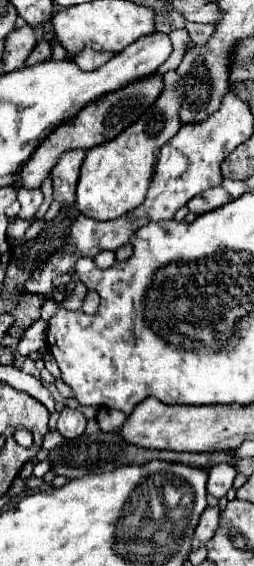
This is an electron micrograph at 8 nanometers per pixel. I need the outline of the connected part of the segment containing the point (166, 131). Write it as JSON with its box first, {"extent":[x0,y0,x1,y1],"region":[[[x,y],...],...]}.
{"extent":[75,70,181,220],"region":[[[169,70],[163,76],[163,92],[155,100],[155,104],[133,126],[123,130],[119,138],[113,138],[111,142],[87,152],[81,164],[81,176],[75,200],[75,206],[81,210],[81,214],[97,220],[113,220],[117,216],[127,214],[129,210],[135,210],[145,200],[155,170],[155,162],[159,158],[159,150],[181,128],[179,118],[181,104],[179,104],[177,82],[179,74],[175,70]]]}

